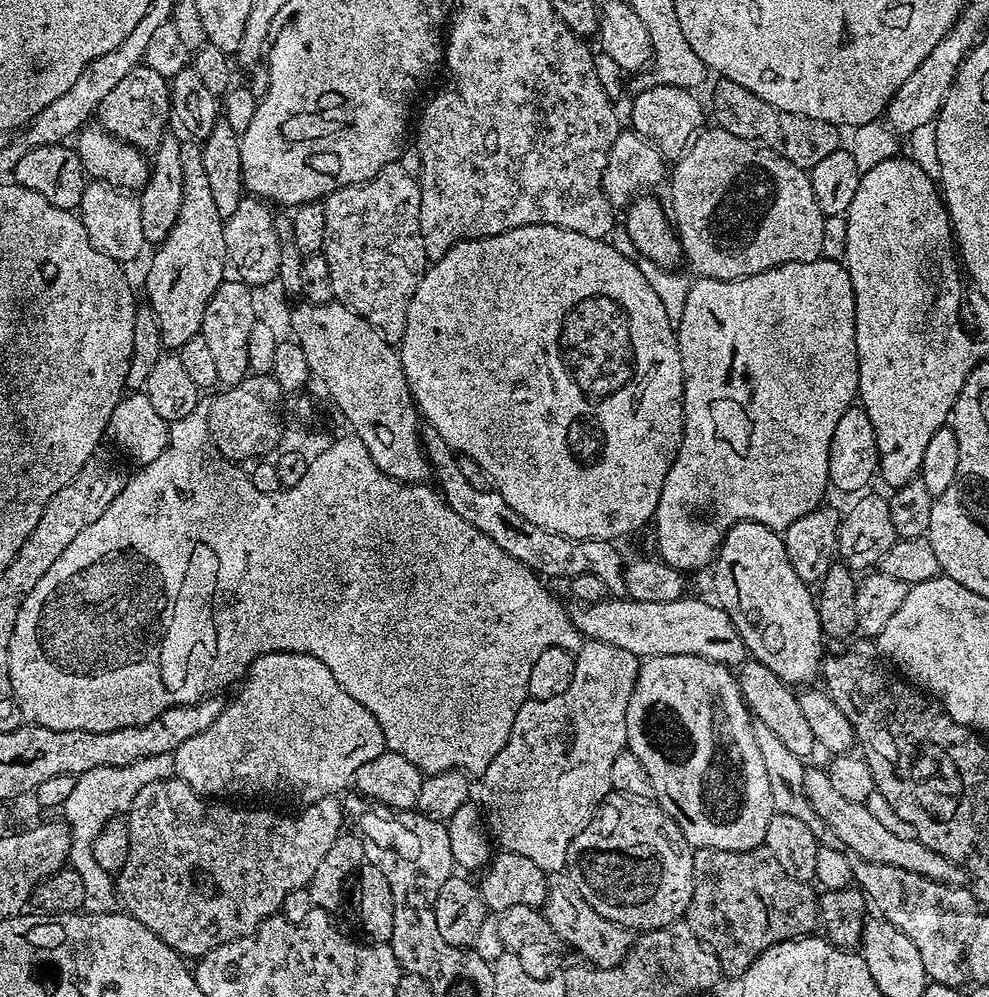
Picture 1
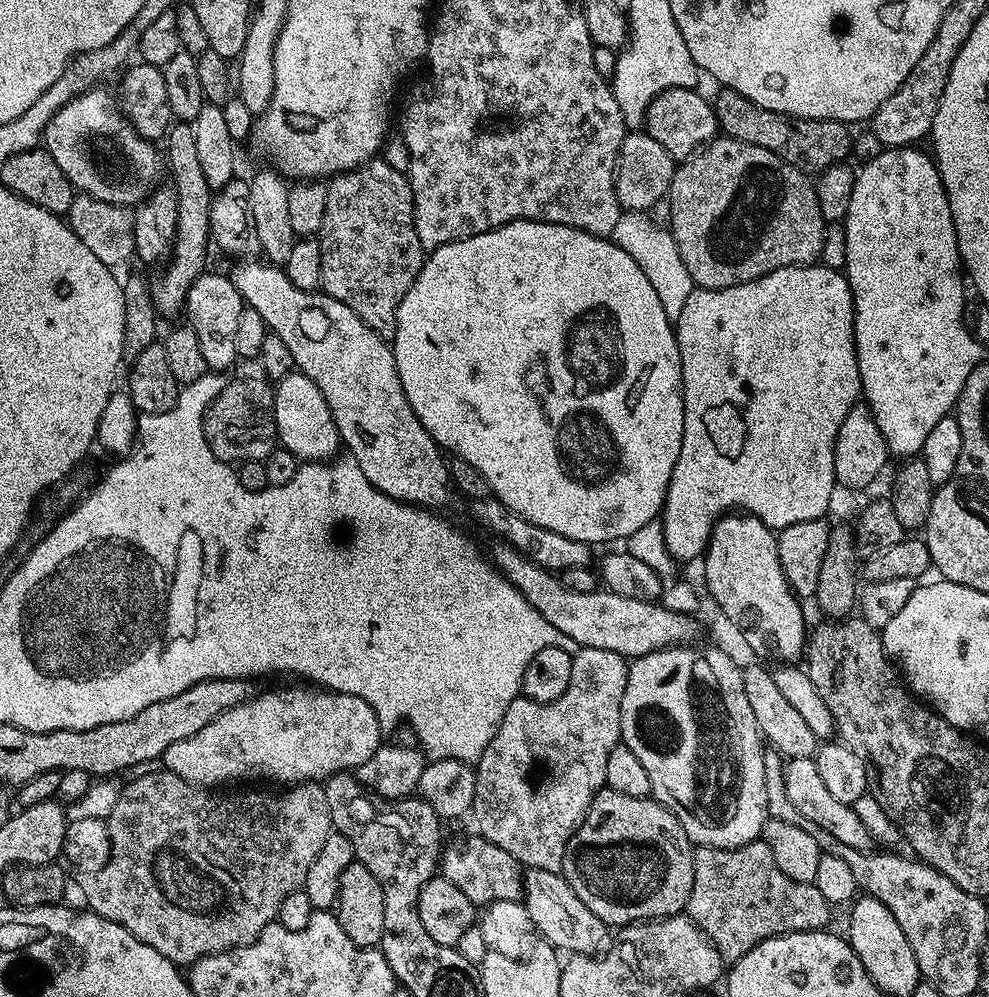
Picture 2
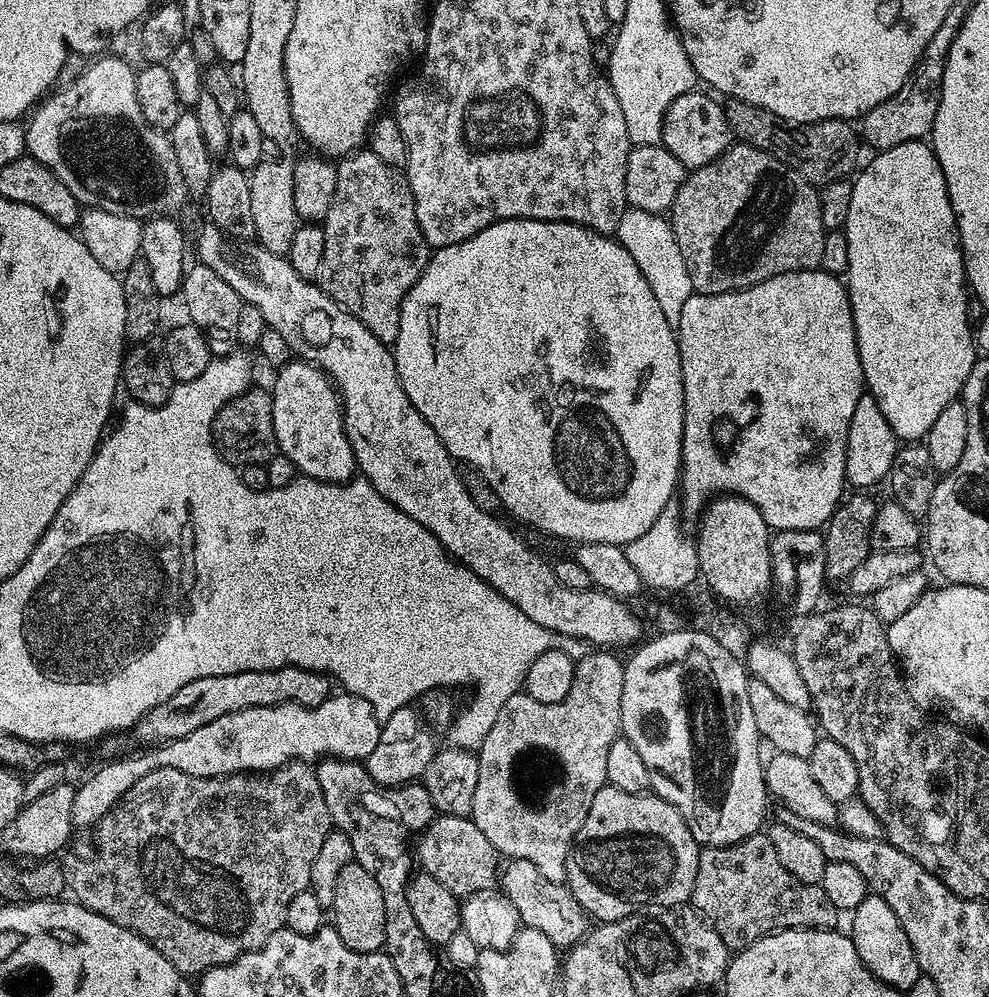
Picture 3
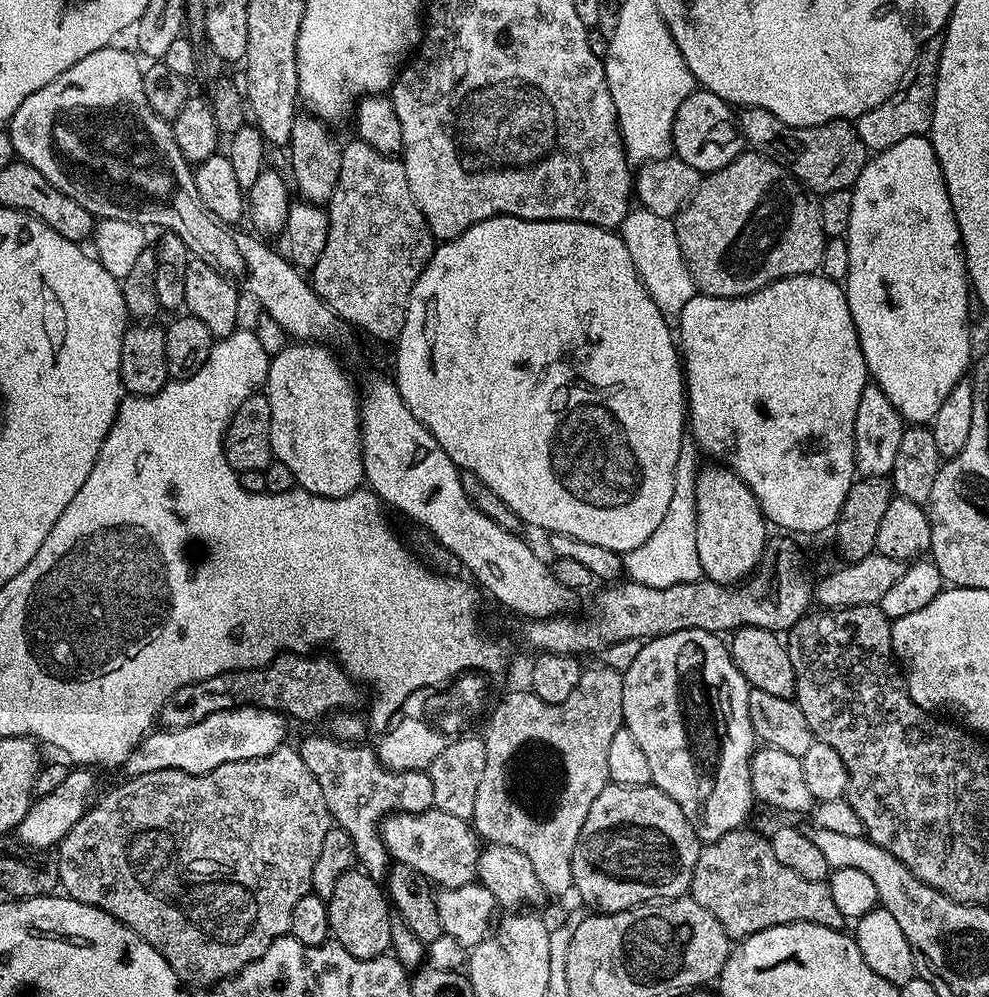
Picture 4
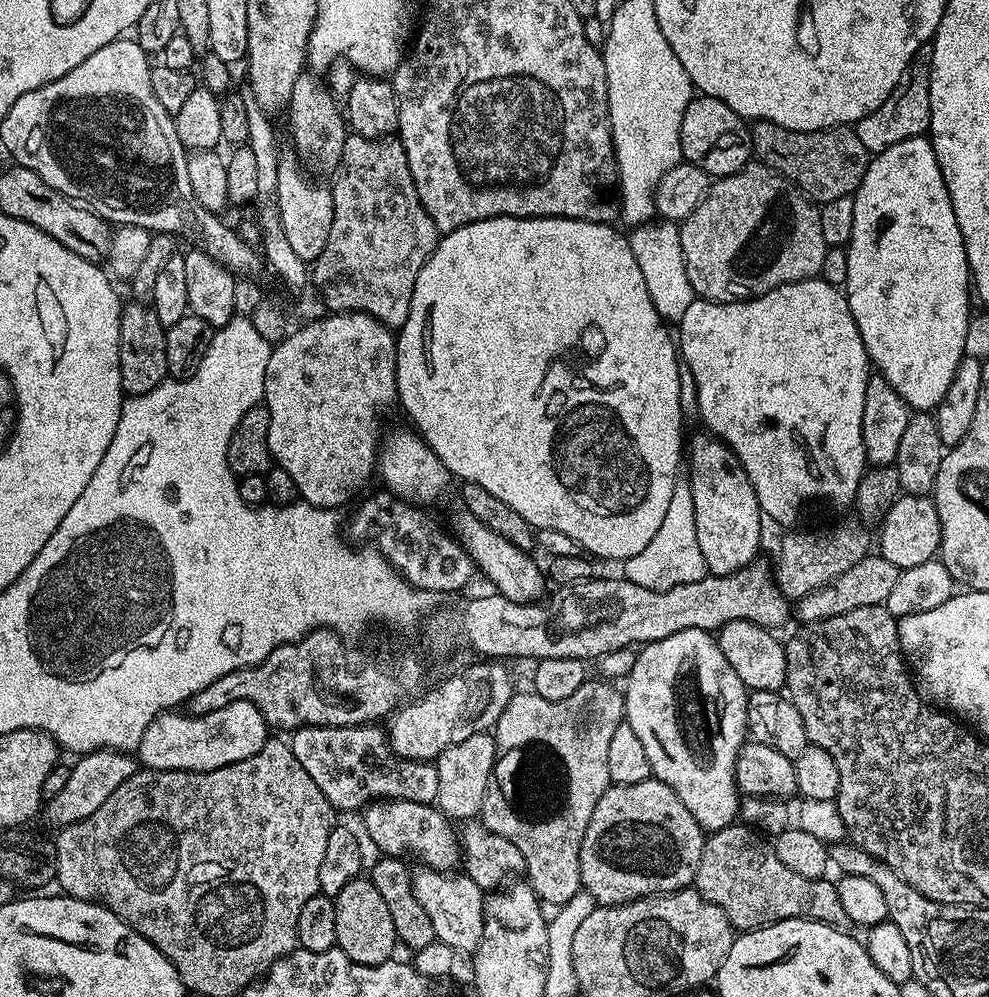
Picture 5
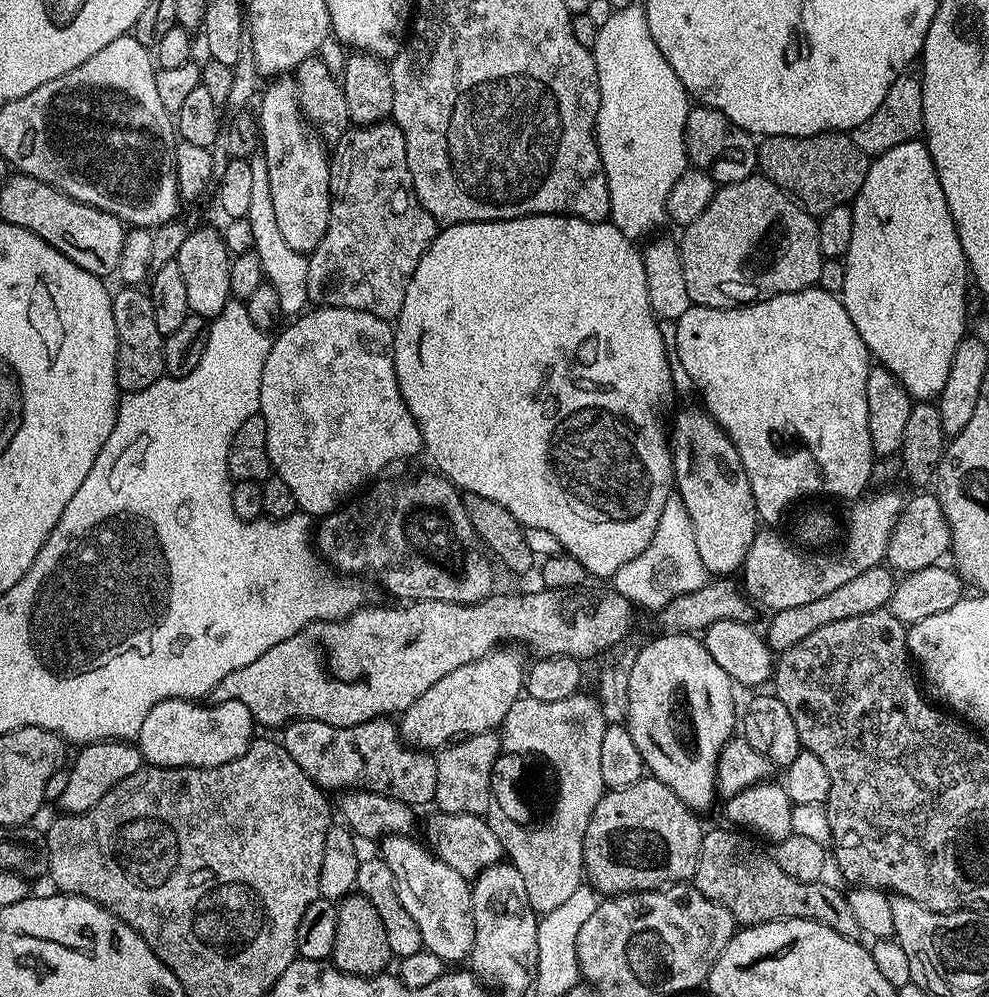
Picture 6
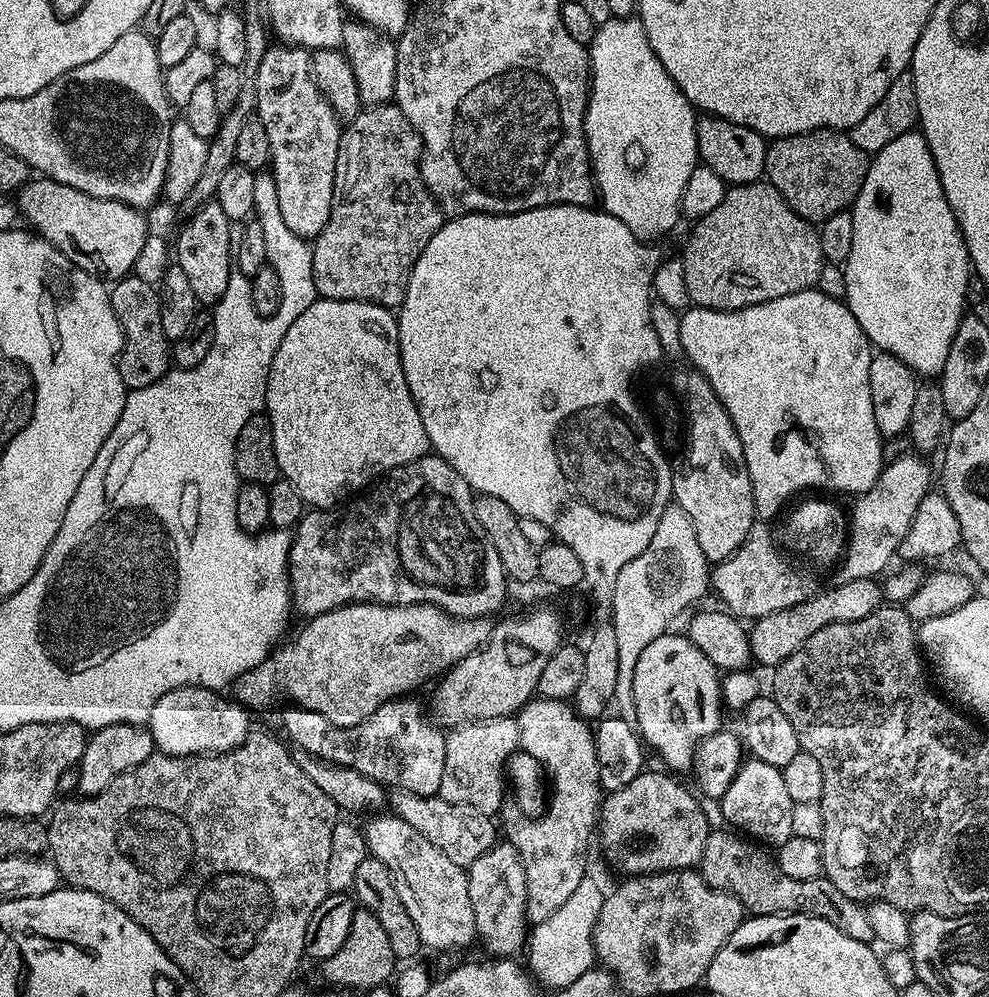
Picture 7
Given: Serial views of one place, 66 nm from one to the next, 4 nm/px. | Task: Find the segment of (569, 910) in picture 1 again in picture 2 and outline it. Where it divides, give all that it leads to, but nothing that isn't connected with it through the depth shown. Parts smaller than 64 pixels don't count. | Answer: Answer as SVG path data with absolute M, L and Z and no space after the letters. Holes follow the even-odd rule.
M527 869L524 873L522 903L530 914L533 929L537 933L540 931L544 935L541 937L561 953L596 954L605 947L604 939L610 932L609 925L604 924L602 918L598 918L598 914L594 914L590 906L582 902L582 898L578 898L578 894L574 894L568 880L560 872Z

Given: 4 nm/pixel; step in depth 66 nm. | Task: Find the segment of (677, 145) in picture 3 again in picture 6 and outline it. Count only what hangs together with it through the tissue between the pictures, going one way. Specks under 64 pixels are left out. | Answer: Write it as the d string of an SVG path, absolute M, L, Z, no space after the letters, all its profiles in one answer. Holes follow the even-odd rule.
M692 106L688 109L686 122L688 159L716 181L717 185L742 182L754 175L758 168L758 140L752 133L742 130L724 112L707 106Z

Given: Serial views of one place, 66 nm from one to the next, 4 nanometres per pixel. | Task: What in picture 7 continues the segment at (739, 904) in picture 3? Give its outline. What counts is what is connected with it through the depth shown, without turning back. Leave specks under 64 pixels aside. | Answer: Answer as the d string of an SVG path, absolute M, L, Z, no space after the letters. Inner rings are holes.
M709 831L698 871L710 887L736 896L745 913L752 916L813 916L830 922L830 926L842 930L842 934L854 938L854 942L871 945L876 940L867 907L861 901L846 898L846 894L826 878L786 878L775 859L763 852L763 847L735 831L724 831L728 832Z

